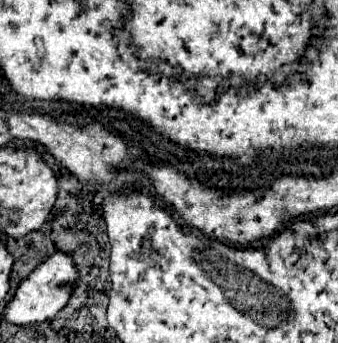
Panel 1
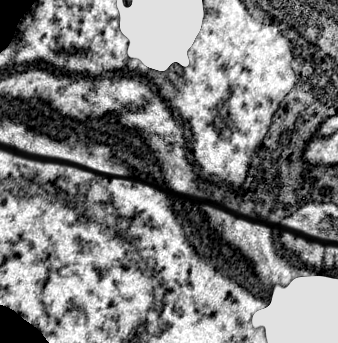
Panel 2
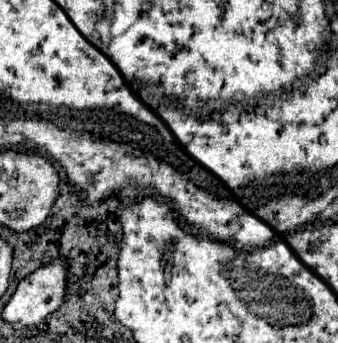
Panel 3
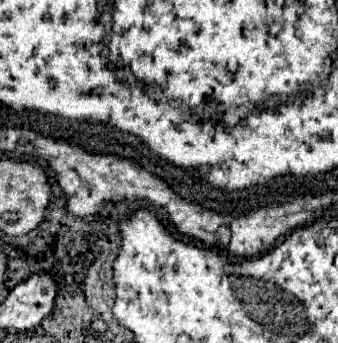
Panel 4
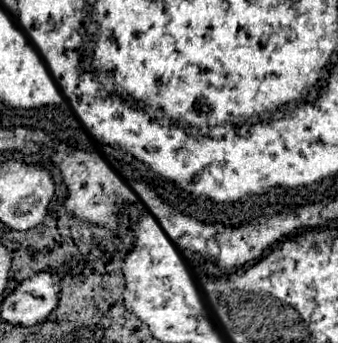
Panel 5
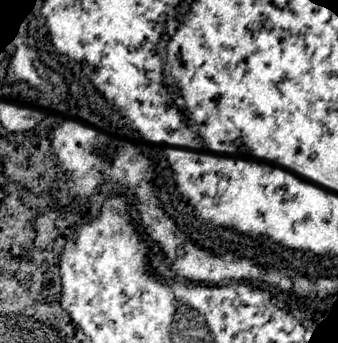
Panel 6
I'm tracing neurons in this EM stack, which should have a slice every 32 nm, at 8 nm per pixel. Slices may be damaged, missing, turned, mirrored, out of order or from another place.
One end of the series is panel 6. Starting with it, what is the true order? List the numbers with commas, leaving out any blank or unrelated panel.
6, 5, 4, 3, 2, 1

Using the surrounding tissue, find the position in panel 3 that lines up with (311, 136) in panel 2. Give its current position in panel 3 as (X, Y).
(73, 278)

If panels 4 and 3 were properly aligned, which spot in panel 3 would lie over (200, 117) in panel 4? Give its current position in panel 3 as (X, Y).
(193, 124)

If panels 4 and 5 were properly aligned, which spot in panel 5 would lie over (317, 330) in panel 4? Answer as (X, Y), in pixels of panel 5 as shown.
(309, 336)

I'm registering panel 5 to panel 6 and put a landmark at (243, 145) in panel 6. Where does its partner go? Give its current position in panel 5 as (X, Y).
(204, 105)

